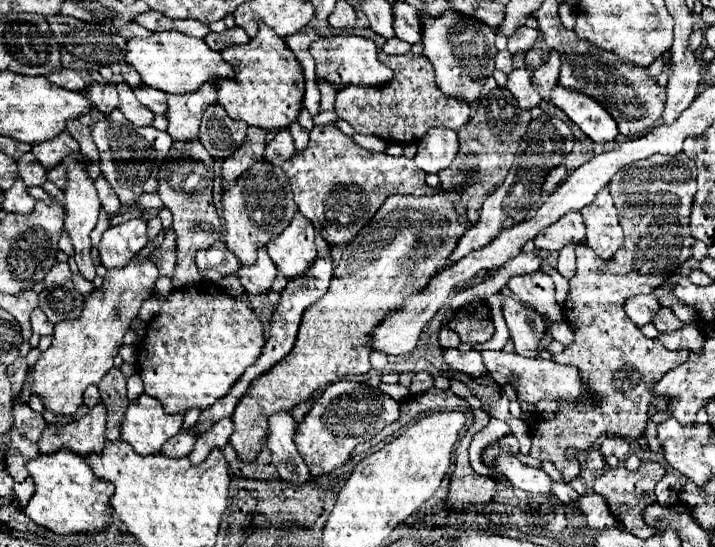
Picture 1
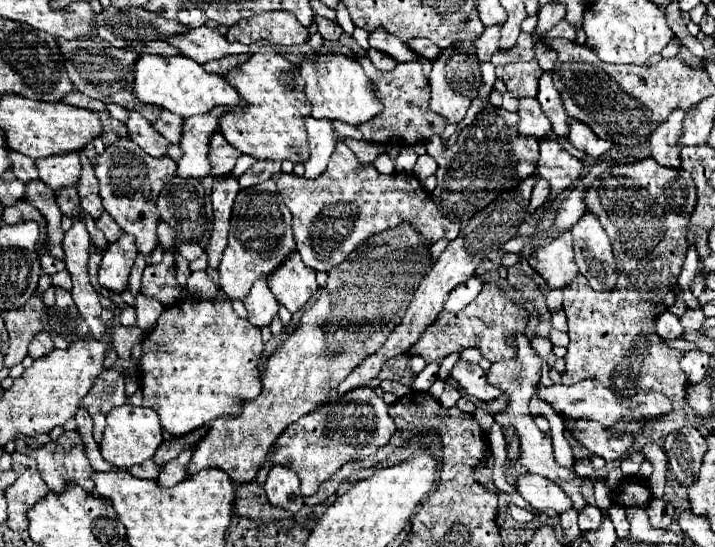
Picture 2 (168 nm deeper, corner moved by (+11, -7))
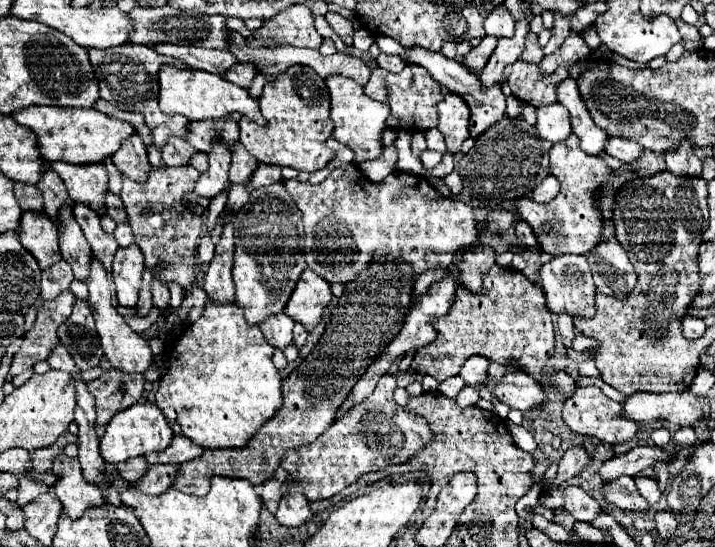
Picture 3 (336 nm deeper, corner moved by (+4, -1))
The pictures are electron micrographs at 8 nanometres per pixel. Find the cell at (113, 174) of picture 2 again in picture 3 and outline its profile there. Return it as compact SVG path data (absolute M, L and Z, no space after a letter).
M181 165L181 167L151 167L147 181L139 183L123 175L123 189L121 189L121 201L127 211L129 225L133 229L135 243L145 255L145 265L151 269L157 261L171 263L165 273L153 273L157 279L167 281L179 281L183 289L189 289L191 283L197 281L195 275L195 259L193 253L197 249L197 239L201 235L203 223L199 217L191 215L183 207L183 195L187 191L193 191L195 181L199 177L199 171L193 165Z

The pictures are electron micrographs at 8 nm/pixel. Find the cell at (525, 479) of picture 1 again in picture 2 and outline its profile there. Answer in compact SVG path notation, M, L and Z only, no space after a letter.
M526 473L518 479L518 493L536 509L540 511L554 511L564 513L574 507L572 499L550 479L542 475Z

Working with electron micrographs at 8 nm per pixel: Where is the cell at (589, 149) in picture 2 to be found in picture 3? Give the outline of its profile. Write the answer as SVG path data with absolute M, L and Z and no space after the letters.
M609 137L605 143L605 151L621 161L635 161L641 155L643 147L623 137Z

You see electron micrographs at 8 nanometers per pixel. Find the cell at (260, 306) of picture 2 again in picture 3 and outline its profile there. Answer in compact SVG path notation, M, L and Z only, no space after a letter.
M281 311L281 313L269 315L259 327L267 337L267 341L271 341L271 345L283 349L285 345L293 343L293 333L291 333L293 325L295 321L289 315L285 315L285 311Z

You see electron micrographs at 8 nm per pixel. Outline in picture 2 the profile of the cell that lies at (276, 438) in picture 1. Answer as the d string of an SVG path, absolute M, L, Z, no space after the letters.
M272 467L270 469L264 491L266 491L268 501L274 507L280 507L288 513L298 513L304 505L298 475L286 467Z

